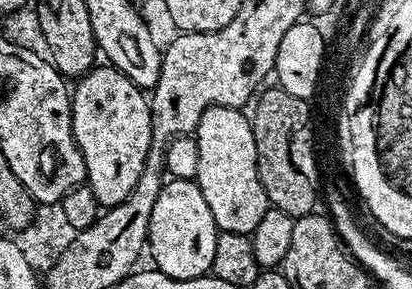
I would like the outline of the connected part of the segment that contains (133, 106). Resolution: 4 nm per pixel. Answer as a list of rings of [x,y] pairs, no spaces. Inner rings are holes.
[[[96,65],[74,84],[71,97],[71,128],[75,143],[85,161],[86,186],[97,197],[100,208],[115,207],[129,197],[129,193],[143,172],[151,148],[151,104],[148,96],[127,75],[110,65]]]

